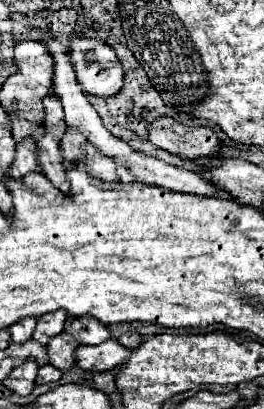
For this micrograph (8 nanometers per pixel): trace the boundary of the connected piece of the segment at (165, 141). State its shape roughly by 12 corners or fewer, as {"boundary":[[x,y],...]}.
{"boundary":[[173,118],[149,128],[149,142],[183,160],[219,156],[211,128]]}

